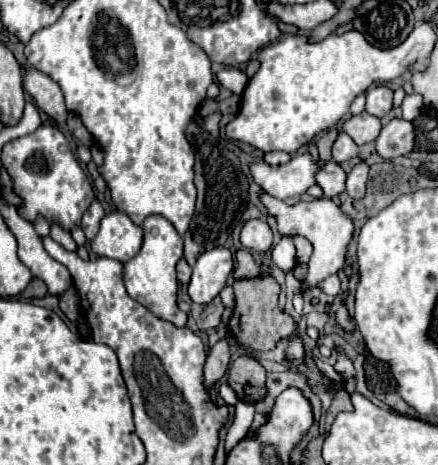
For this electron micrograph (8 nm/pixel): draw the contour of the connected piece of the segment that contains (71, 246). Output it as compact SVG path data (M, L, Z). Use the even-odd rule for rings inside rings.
M51 224L51 238L55 242L59 242L65 250L77 250L77 244L75 240L71 238L71 234L67 230L63 230L59 224Z

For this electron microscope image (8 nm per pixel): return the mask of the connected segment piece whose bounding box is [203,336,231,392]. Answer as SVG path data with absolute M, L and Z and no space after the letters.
M229 336L221 338L207 354L207 362L205 362L205 388L211 392L211 388L227 374L231 362L231 352L229 352Z

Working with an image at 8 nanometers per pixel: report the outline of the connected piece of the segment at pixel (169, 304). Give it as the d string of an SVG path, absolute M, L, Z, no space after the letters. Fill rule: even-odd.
M149 216L143 222L143 232L145 238L143 238L141 252L133 260L125 262L123 268L125 288L129 296L133 296L133 300L143 304L157 318L169 320L181 328L187 324L187 314L177 308L179 282L175 276L175 266L183 258L183 238L177 234L173 224L169 224L169 220L165 220L163 216Z

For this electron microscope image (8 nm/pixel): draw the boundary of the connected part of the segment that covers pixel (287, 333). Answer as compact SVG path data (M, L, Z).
M257 276L257 278L249 278L249 280L235 280L233 284L233 292L235 292L235 310L233 310L233 318L229 322L229 328L233 332L233 336L247 348L253 348L253 350L273 350L277 346L279 340L287 340L287 360L289 360L289 344L301 344L303 348L303 342L301 338L297 336L297 326L293 322L293 318L289 314L285 314L283 310L279 310L279 284L275 282L273 276Z

